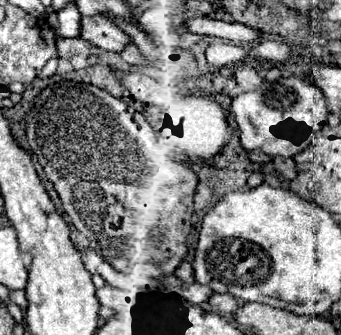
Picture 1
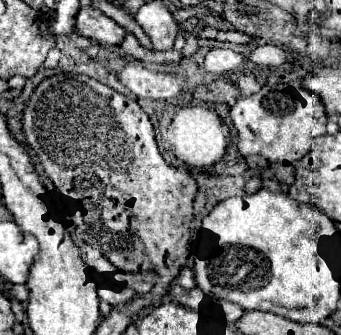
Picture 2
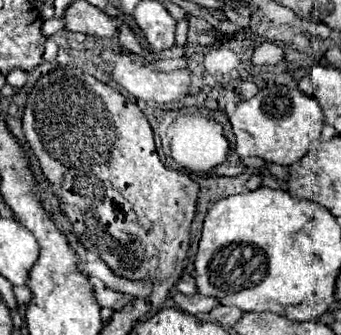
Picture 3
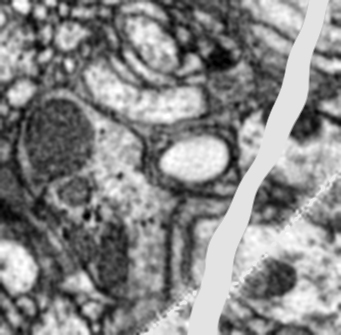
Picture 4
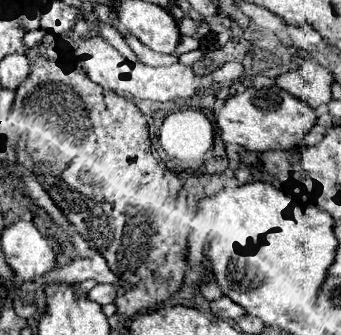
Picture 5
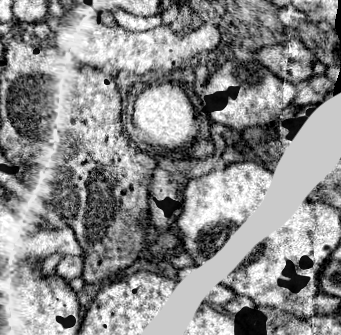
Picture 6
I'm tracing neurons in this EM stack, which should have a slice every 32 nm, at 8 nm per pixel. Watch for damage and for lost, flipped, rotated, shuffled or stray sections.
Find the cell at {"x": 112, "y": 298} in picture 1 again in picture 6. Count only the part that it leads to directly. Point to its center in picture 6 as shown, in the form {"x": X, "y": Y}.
{"x": 70, "y": 267}

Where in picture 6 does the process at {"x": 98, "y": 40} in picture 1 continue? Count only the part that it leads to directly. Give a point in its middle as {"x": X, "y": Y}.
{"x": 29, "y": 6}

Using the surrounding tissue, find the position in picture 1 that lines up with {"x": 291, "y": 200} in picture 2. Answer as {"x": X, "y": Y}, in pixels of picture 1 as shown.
{"x": 292, "y": 194}

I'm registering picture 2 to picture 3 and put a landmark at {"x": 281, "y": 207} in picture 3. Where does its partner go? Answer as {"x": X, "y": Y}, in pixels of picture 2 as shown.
{"x": 281, "y": 211}

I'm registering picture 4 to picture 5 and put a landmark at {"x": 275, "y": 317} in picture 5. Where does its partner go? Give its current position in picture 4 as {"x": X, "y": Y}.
{"x": 292, "y": 319}

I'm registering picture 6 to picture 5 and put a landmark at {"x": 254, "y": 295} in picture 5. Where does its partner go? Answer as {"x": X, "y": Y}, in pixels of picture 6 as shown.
{"x": 241, "y": 275}

